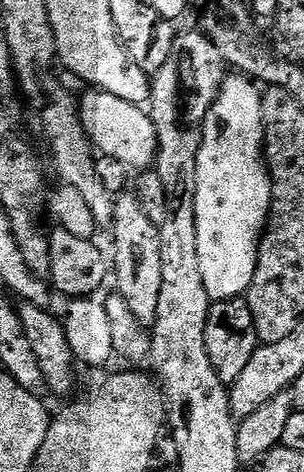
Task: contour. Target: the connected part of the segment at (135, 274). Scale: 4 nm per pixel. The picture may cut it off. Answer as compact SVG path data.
M131 191L118 196L113 202L113 257L111 253L111 277L117 280L115 291L127 303L131 315L146 327L155 323L159 311L159 291L163 291L163 251L161 250L161 226L151 223L139 207L139 199Z

